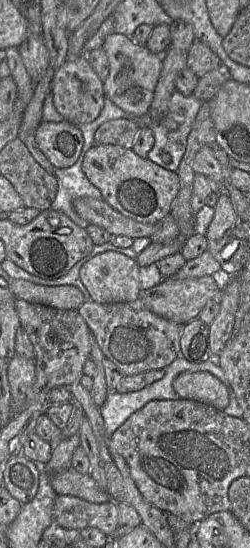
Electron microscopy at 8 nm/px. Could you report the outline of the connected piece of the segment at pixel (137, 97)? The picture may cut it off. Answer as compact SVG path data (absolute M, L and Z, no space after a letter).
M117 33L108 34L101 47L106 52L109 62L109 74L103 82L106 97L129 114L136 117L146 115L162 70L162 55L154 54L131 37Z

